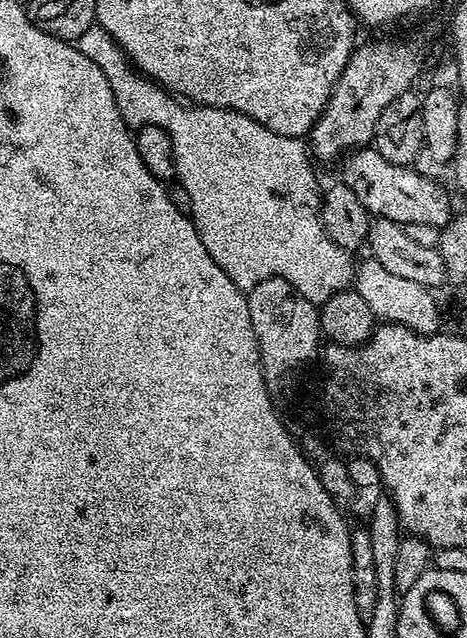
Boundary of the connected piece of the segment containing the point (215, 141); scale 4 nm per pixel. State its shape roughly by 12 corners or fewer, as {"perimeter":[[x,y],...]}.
{"perimeter":[[103,28],[76,47],[131,130],[172,138],[212,262],[320,306],[356,264],[305,139],[183,102]]}

